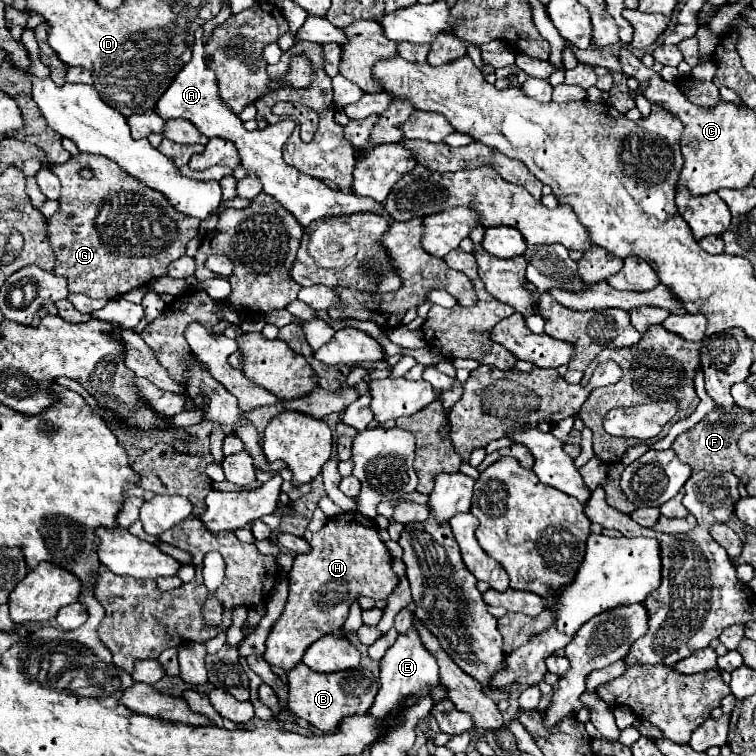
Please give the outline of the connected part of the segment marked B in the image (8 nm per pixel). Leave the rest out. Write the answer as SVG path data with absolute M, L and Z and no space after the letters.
M299 662L293 670L289 670L287 682L289 682L289 708L299 718L307 720L313 728L325 734L335 732L337 726L349 716L367 714L379 690L379 682L371 670L355 668L355 670L345 670L345 672L321 674L321 672L313 672L303 662Z

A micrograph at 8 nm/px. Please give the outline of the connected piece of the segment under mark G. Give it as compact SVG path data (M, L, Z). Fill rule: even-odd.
M79 154L71 156L71 160L67 160L65 164L53 166L53 172L61 180L61 206L59 212L49 218L49 240L57 256L55 274L67 278L67 286L71 292L113 300L133 288L147 286L151 278L167 276L169 264L185 254L187 242L199 232L201 220L187 218L179 210L173 210L173 206L165 202L165 194L161 194L159 190L149 190L149 186L137 182L137 178L131 178L131 174L125 174L125 170L121 170L109 158ZM85 166L95 172L95 178L89 182L79 178L79 170Z

